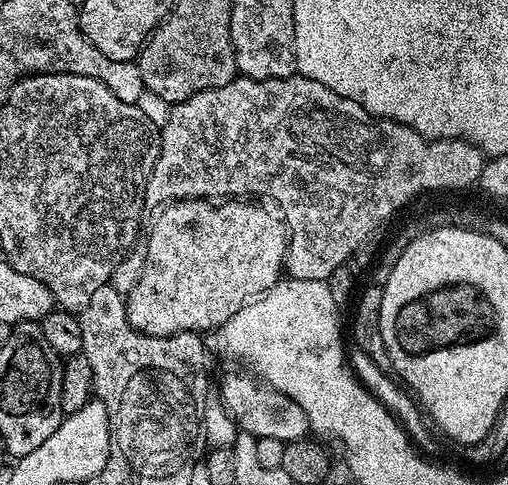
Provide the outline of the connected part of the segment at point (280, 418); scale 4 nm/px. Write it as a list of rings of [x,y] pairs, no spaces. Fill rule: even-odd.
[[[254,375],[225,377],[223,385],[217,389],[217,395],[239,432],[247,432],[258,439],[277,438],[284,442],[308,439],[311,423],[309,418],[305,418],[305,410],[301,410],[293,398],[267,387],[266,383],[260,382]]]

